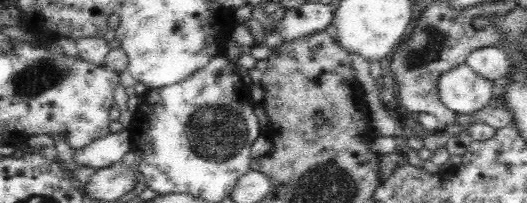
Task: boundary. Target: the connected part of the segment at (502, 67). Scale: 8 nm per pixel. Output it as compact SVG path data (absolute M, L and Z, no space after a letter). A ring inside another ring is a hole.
M496 46L478 48L470 52L465 63L471 67L473 72L491 82L505 77L511 67L509 56L503 49Z

